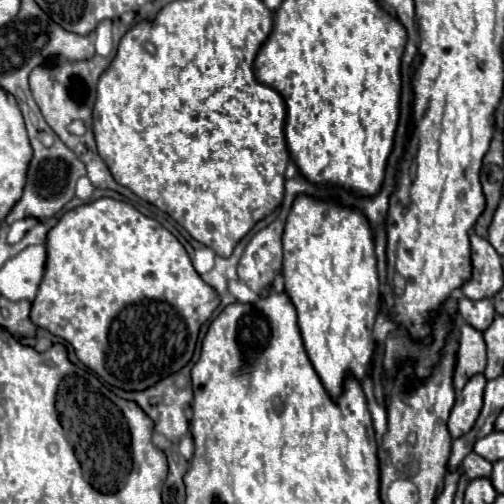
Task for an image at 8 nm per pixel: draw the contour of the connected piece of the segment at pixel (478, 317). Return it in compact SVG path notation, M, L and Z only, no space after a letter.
M462 298L458 302L458 312L462 314L462 318L470 326L474 326L480 332L484 332L492 324L492 320L496 316L496 312L492 308L492 300L488 300L488 298L484 298L484 300L468 300L468 298Z

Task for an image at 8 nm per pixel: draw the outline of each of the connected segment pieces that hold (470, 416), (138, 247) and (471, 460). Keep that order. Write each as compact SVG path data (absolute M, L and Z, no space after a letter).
M476 374L468 380L468 384L456 396L456 402L448 420L448 432L452 434L452 438L464 436L474 426L482 408L484 386L486 386L486 378L482 374Z
M100 198L100 200L94 200L90 204L84 204L84 206L78 206L70 212L66 212L58 224L48 232L48 242L46 242L46 250L48 250L48 260L46 260L46 272L44 272L44 278L40 282L40 288L38 288L38 294L32 302L32 322L36 326L42 326L46 330L50 330L52 334L68 340L74 350L76 350L76 356L82 364L86 364L88 368L92 368L98 376L102 376L108 384L112 386L118 386L122 390L144 390L148 386L154 386L158 380L182 370L192 354L194 354L194 346L196 346L196 340L198 340L198 332L200 332L200 326L212 316L212 312L218 308L220 300L218 300L218 294L214 292L212 286L208 286L200 274L194 270L192 262L190 262L190 256L188 252L184 250L184 246L178 242L178 238L168 232L160 222L140 214L134 206L126 204L126 202L120 202L120 200L112 200L112 198Z
M470 452L462 462L462 470L468 478L490 478L492 464L482 456L478 456L476 452Z

